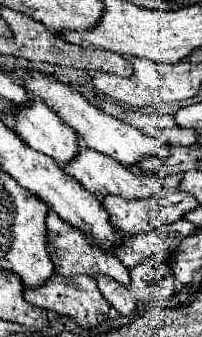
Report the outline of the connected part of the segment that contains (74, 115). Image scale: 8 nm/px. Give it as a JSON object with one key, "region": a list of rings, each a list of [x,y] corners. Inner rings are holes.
{"region":[[[17,70],[21,84],[39,100],[43,100],[49,108],[53,108],[67,126],[71,126],[73,130],[77,130],[77,134],[83,136],[85,144],[93,150],[101,150],[107,156],[113,156],[115,160],[119,160],[123,166],[133,166],[137,164],[141,158],[145,156],[157,156],[157,158],[167,158],[169,150],[167,150],[167,142],[165,140],[157,140],[151,138],[147,134],[143,134],[141,130],[129,126],[127,122],[105,114],[103,110],[95,108],[91,102],[87,102],[73,86],[61,84],[57,80],[53,80],[51,76],[39,74],[39,72],[29,72],[29,70]]]}

